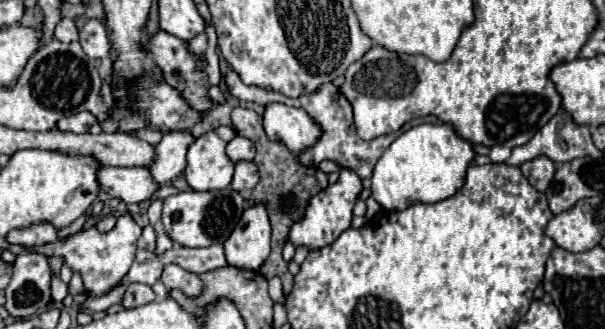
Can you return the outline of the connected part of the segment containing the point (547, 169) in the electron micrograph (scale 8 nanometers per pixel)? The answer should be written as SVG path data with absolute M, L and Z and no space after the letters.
M540 156L540 158L534 158L534 160L530 160L530 162L524 162L524 164L520 166L520 170L522 170L522 174L528 178L528 182L530 182L536 190L544 192L544 190L548 188L548 184L552 182L556 168L554 168L554 162L552 162L550 158Z

